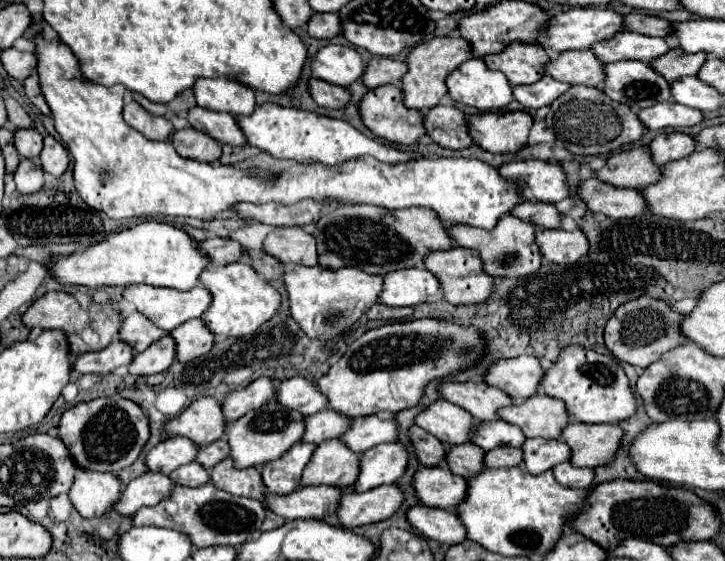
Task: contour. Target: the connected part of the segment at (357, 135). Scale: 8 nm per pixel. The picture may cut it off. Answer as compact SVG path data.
M262 103L254 109L252 115L236 117L236 123L240 125L248 145L258 147L260 151L266 151L276 159L288 159L288 161L306 163L306 165L322 163L326 167L336 167L344 161L358 159L364 155L370 155L378 161L396 165L396 163L408 163L408 161L422 157L418 153L406 153L396 147L378 143L342 119L324 117L314 111L304 111L304 109L296 109L296 107L282 107L276 103Z

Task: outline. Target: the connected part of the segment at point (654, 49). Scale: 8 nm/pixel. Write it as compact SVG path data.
M620 31L616 37L608 37L608 41L600 41L600 45L592 45L596 57L602 63L614 63L624 59L636 59L648 63L668 51L668 43L662 37L648 37L632 31Z

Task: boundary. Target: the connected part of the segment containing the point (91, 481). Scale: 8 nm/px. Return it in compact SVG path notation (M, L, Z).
M78 469L68 497L82 517L100 517L110 511L112 503L120 497L122 485L112 473L94 473Z

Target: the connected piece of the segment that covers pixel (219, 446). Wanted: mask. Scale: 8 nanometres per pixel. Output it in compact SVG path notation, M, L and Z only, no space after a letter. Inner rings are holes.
M218 439L218 441L214 441L214 443L208 443L208 445L204 445L202 449L200 449L200 453L196 455L196 463L200 463L200 465L204 465L208 471L218 463L218 461L222 461L222 459L226 459L228 457L228 453L230 453L230 449L228 449L228 443L224 441L224 439Z

